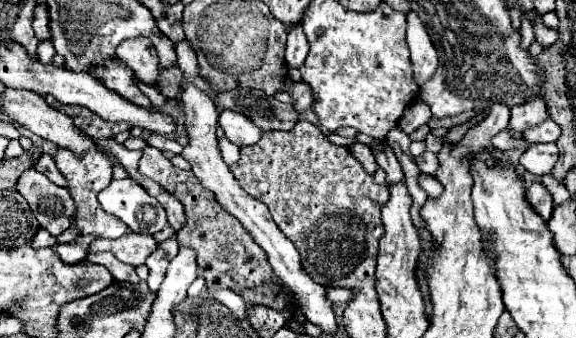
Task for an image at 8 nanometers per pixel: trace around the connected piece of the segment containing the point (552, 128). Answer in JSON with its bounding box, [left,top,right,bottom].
[522,119,560,143]

